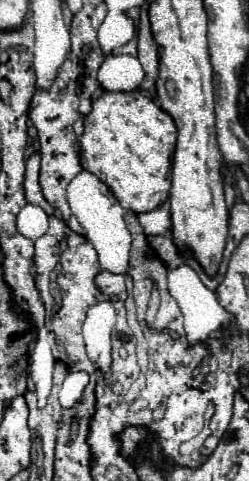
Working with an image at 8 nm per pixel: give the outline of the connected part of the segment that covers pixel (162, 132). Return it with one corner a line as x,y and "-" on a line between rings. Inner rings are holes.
104,92
94,100
92,112
84,118
84,134
80,138
82,168
96,174
118,198
122,208
134,214
150,212
168,200
170,164
176,146
176,124
170,114
158,108
148,96
136,92

